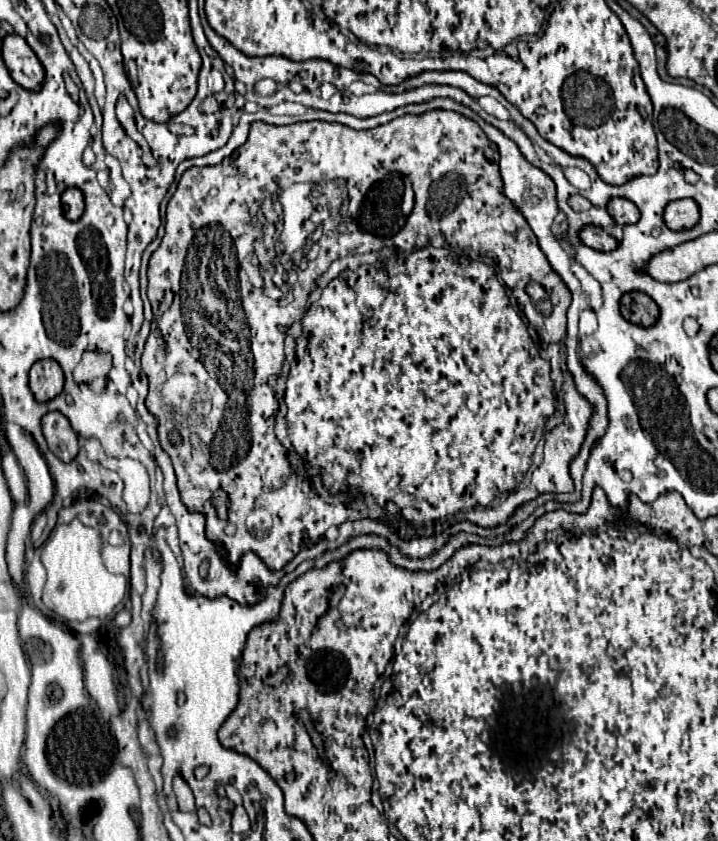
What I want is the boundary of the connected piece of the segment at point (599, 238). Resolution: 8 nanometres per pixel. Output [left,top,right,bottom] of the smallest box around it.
[579,226,617,250]

